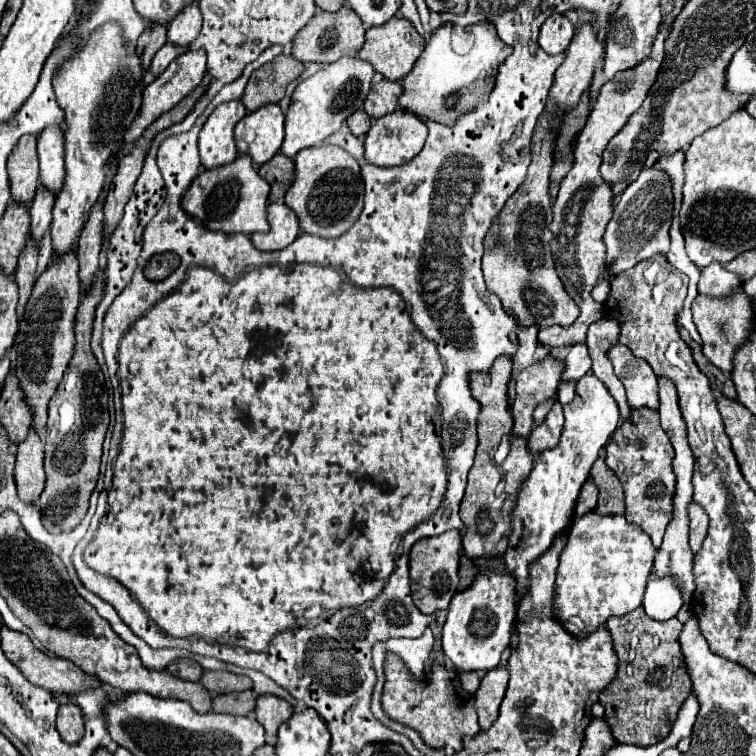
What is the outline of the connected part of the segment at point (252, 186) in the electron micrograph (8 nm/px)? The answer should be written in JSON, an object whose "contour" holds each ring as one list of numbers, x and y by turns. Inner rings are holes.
{"contour":[[244,154,230,164,210,168,198,174,182,198,182,208,210,230,254,234,270,230,266,218,268,196,270,184,258,174,258,168,254,166,252,158]]}

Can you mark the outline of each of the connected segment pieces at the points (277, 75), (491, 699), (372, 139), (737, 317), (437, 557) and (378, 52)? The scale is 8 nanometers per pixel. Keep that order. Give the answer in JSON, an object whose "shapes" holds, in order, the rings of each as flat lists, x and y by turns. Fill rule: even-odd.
{"shapes":[[[276,56,272,62,258,68,244,90,242,102,248,112,258,110,264,104,280,102,286,94,286,88,304,72,304,64,294,56]],[[504,666,492,668,490,672,484,674,482,684,476,692,476,710,478,710,478,720,482,730,488,730,498,718,498,708,506,694,508,678,510,678,510,672]],[[394,110,378,120,372,122,372,128,366,134,366,160,376,166,400,166,412,160,416,154,420,154,424,142,428,136,426,124,408,110]],[[738,288,726,298,712,298,706,294,698,294,692,304,692,318,694,318,694,324,702,338,704,356,722,372,730,372,730,368,732,368,730,360,734,356,734,348,738,348,738,344,742,344,742,340,750,332,748,328,754,328,752,302,746,296,746,292,742,288]],[[448,530,440,536,422,538,412,546,410,552,410,582,412,598,420,612,434,614,436,610,448,608,454,592,458,590,458,560,460,560,460,532]],[[394,16,394,20,388,20,386,24,382,24,382,28,370,28,366,32,366,42,358,56,362,60,370,62,374,66,374,70,380,72,386,80,398,82,412,70,422,48,424,48,424,38,418,32,414,32,414,26,406,24,406,20,402,20,402,16]]]}

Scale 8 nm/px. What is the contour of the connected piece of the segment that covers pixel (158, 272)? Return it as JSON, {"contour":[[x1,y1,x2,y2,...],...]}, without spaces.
{"contour":[[164,252,164,254,152,256,148,260,144,274,150,280,162,280,162,278,168,278,178,268,178,264,180,264,180,260,178,260,178,256,174,256,174,252]]}

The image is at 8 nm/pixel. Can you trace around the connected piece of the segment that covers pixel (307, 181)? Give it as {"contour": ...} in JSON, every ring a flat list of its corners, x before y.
{"contour":[[322,144,322,148,312,146,294,158,296,162,296,180,286,192,286,204,298,214,300,228,308,234,322,238,338,238,358,220,362,212,364,182,360,176,360,166,344,148]]}

